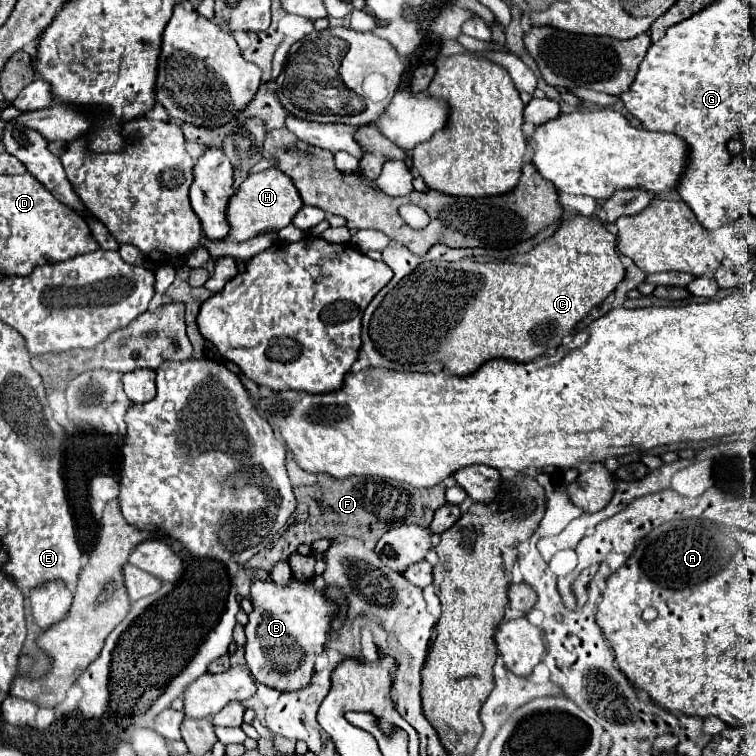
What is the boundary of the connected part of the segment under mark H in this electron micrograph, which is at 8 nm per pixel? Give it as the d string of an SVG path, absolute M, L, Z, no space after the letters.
M266 169L262 173L248 175L248 179L240 185L240 189L234 193L232 201L228 201L226 207L226 219L230 225L228 239L242 243L260 233L280 231L282 227L290 225L292 217L300 211L302 205L304 203L298 195L298 189L292 185L290 177L284 175L280 169Z

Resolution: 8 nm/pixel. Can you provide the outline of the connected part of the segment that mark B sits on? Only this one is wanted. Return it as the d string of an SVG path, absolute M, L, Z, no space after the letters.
M270 577L266 579L252 579L250 581L250 601L252 613L248 615L246 623L246 663L254 681L278 689L278 691L298 691L306 687L314 673L314 659L324 653L324 643L328 641L328 631L332 621L338 615L338 603L326 597L324 591L316 589L312 579L298 581L292 577L292 583L278 585Z

